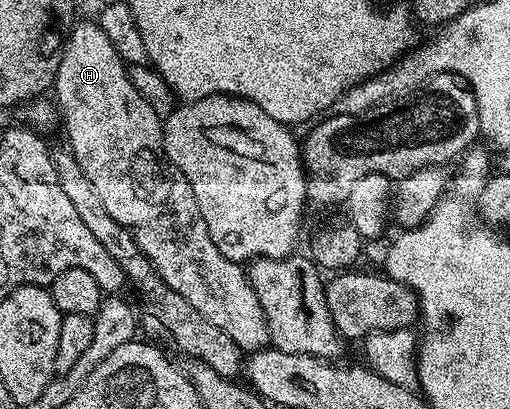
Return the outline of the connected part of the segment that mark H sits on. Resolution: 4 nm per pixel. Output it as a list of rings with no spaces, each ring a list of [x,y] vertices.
[[[96,21],[78,24],[69,33],[68,39],[66,35],[63,40],[55,91],[54,103],[62,112],[62,131],[64,127],[68,134],[67,146],[74,157],[78,157],[82,173],[90,177],[106,213],[132,231],[142,253],[146,253],[152,267],[170,285],[170,289],[182,293],[182,297],[186,297],[186,301],[190,301],[190,305],[194,305],[206,321],[218,325],[218,329],[222,329],[222,333],[233,339],[245,353],[265,350],[270,343],[268,322],[262,313],[262,305],[258,305],[258,293],[254,293],[250,285],[247,270],[237,260],[223,255],[218,245],[214,245],[198,209],[194,189],[190,189],[184,174],[164,155],[162,120],[147,104],[146,97],[142,97],[131,84],[129,68]]]

